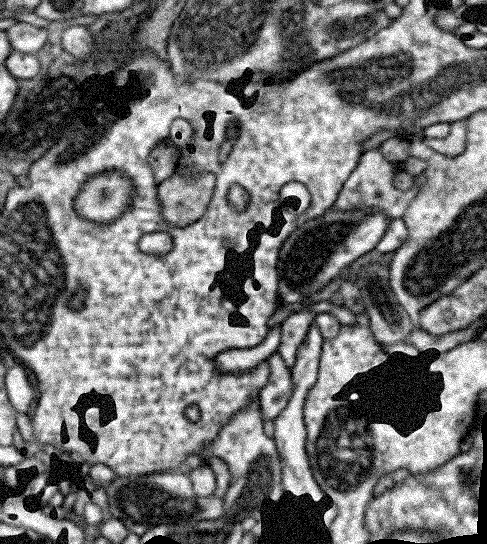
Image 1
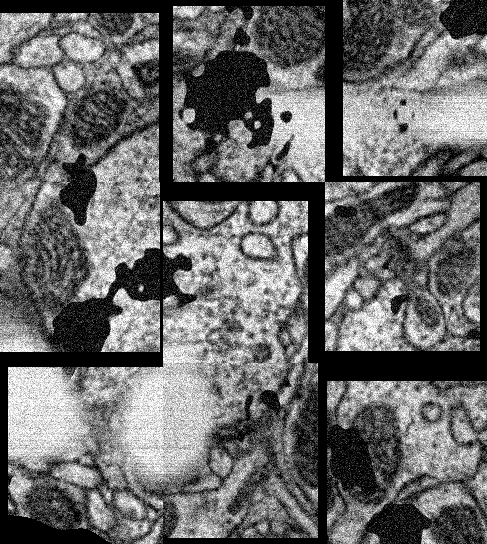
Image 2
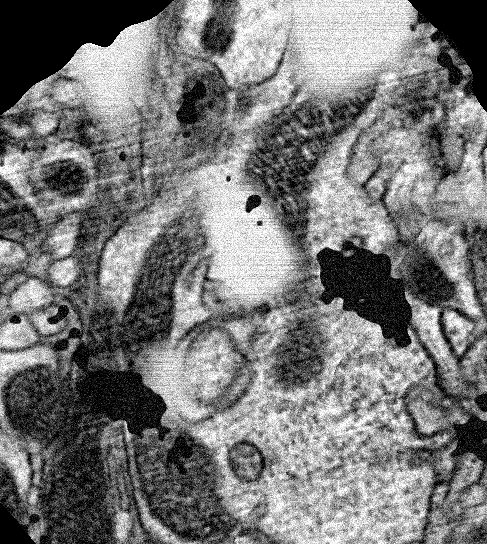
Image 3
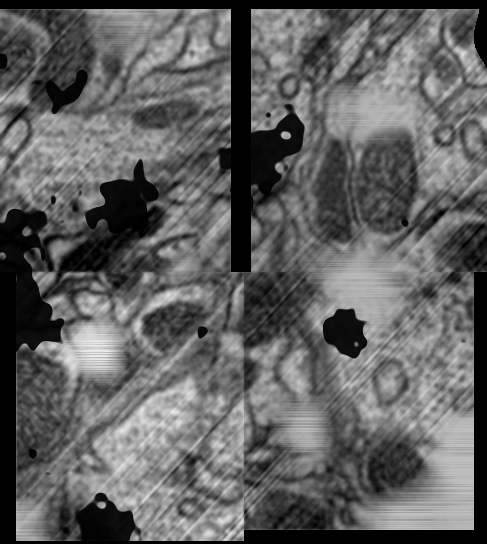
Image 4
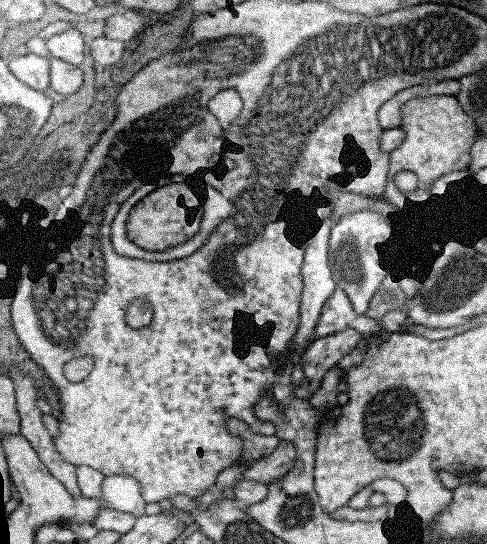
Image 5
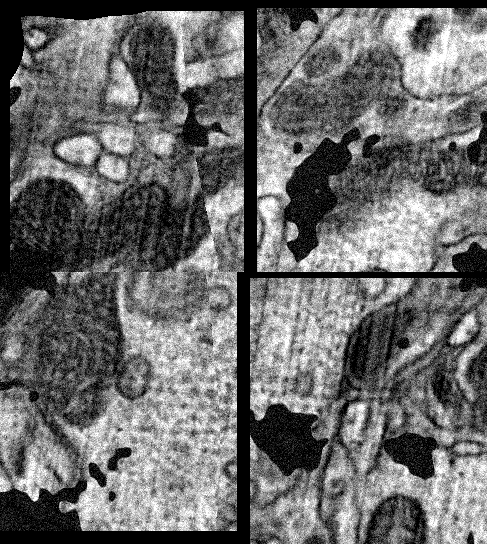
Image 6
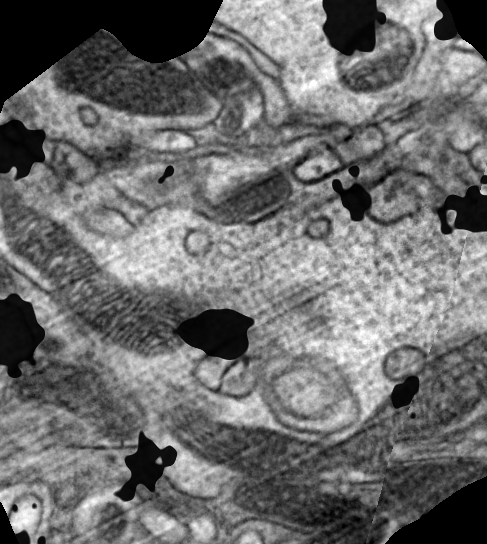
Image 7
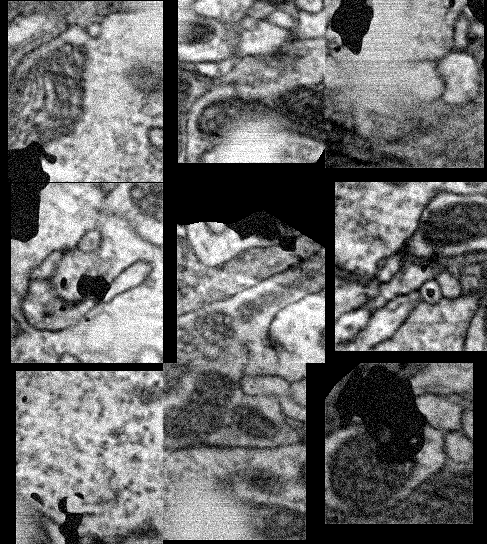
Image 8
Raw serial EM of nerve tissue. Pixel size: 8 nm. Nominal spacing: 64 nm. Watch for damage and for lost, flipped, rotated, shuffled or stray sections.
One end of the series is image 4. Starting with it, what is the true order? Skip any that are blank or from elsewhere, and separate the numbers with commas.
4, 2, 8, 1, 6, 7, 3, 5

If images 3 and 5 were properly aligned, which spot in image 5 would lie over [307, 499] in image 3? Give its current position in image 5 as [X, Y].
[125, 394]

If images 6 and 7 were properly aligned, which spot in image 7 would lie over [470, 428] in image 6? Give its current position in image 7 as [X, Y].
[244, 73]

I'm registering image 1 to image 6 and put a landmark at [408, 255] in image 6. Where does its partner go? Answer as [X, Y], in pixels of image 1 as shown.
[325, 166]

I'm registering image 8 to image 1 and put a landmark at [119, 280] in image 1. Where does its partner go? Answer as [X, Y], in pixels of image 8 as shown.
[118, 155]

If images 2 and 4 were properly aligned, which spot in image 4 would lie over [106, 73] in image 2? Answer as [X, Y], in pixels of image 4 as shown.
[118, 326]

